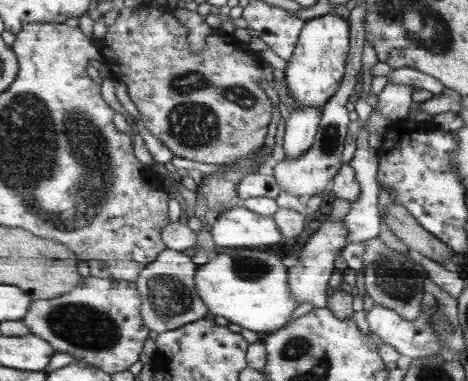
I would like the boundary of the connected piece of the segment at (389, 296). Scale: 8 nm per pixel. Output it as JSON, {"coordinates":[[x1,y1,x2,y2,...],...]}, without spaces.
{"coordinates":[[380,237,367,240,365,243,367,243,367,247,364,255,362,286,367,288,368,293,377,304,398,312,405,320,417,320,421,314,423,300,425,300,425,284,421,278,423,278,423,276,429,278,428,272,426,272,424,266,421,265,420,256,412,252,408,253,408,255,395,252,395,250,388,248]]}

